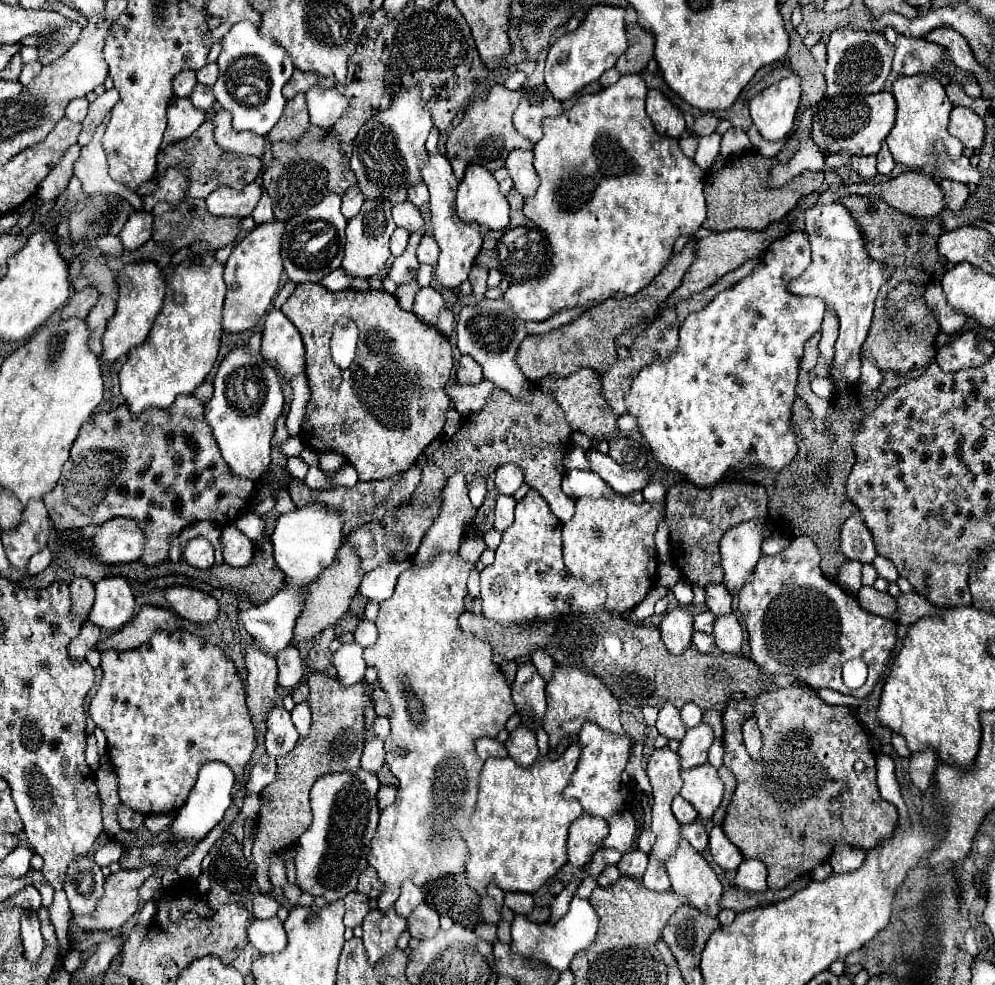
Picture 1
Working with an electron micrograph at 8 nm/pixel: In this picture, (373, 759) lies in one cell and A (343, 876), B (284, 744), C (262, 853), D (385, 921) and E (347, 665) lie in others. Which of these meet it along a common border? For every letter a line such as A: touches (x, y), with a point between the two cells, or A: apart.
A: touches (367, 771)
B: apart
C: touches (362, 751)
D: apart
E: apart

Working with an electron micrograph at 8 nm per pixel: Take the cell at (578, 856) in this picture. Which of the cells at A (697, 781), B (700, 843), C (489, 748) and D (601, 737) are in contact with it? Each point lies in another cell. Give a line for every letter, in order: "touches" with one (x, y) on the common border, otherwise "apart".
A: apart
B: apart
C: apart
D: touches (596, 816)

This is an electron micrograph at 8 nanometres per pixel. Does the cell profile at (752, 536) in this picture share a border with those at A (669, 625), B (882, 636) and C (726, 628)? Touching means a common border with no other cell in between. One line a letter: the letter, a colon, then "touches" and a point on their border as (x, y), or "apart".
A: apart
B: touches (750, 575)
C: apart

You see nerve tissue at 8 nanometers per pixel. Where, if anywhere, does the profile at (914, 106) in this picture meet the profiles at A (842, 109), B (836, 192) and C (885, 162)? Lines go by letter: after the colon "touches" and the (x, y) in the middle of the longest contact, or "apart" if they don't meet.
A: touches (895, 115)
B: touches (919, 169)
C: touches (890, 151)

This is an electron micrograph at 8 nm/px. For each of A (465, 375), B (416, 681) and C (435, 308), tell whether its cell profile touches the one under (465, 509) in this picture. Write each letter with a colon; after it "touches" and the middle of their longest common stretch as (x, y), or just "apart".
A: apart
B: touches (434, 558)
C: apart

